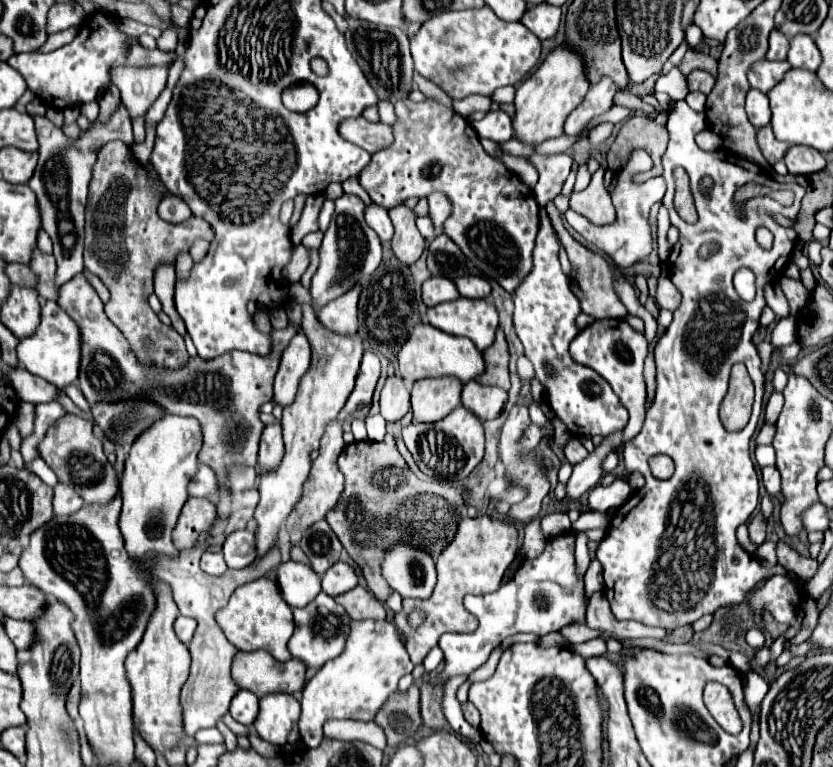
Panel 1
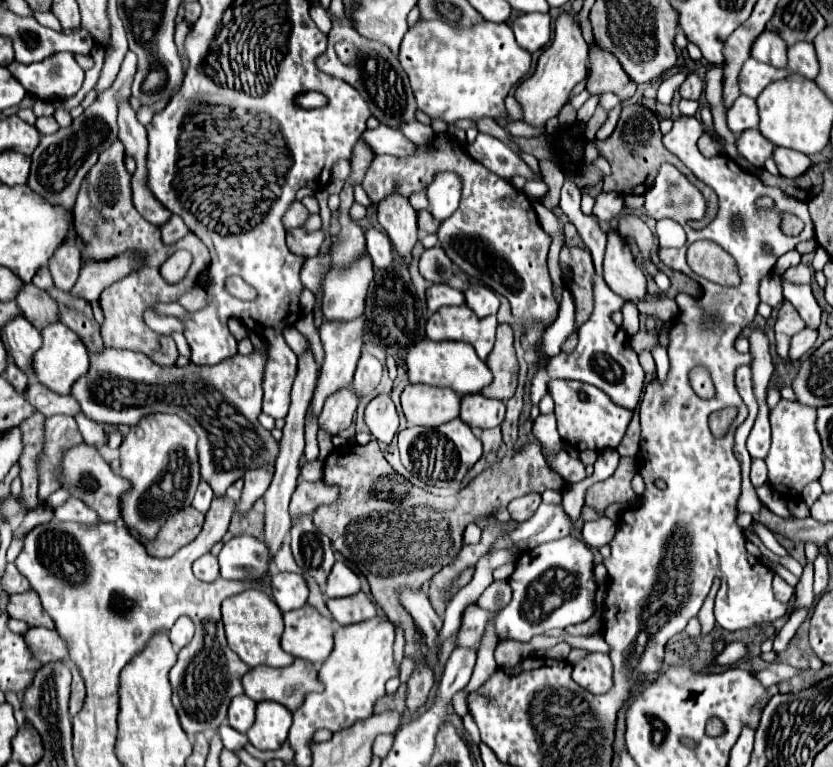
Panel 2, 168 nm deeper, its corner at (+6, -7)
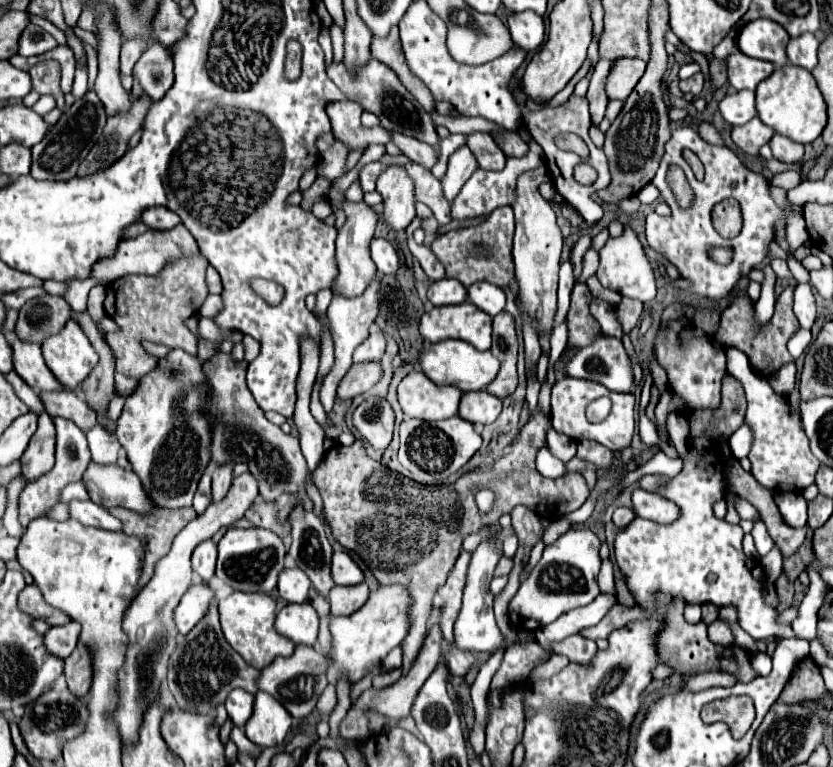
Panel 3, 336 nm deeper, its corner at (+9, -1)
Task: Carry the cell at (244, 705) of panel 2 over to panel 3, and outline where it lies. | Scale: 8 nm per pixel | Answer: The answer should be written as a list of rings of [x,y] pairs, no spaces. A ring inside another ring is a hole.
[[[232,690],[226,698],[228,716],[238,728],[244,728],[246,720],[252,716],[252,706],[254,706],[254,696],[246,690]]]

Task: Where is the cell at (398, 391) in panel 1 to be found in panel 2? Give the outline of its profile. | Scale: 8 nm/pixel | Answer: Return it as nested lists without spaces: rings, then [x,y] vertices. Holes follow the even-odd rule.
[[[377,394],[365,408],[365,424],[375,440],[389,444],[399,428],[399,414],[391,394]]]

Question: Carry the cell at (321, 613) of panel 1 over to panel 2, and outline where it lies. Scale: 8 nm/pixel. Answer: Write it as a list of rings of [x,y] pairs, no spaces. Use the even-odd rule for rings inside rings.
[[[303,606],[283,614],[285,632],[281,648],[301,660],[321,664],[333,650],[333,620],[325,618],[317,608]]]

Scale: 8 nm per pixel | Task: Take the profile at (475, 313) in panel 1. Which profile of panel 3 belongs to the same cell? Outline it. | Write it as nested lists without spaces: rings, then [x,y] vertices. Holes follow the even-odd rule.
[[[462,302],[456,306],[438,306],[432,308],[430,312],[426,312],[420,320],[420,334],[428,340],[428,342],[442,342],[442,340],[464,340],[468,344],[472,344],[478,350],[490,350],[490,342],[492,342],[492,318],[486,316],[486,312],[478,310],[474,304],[470,302]]]

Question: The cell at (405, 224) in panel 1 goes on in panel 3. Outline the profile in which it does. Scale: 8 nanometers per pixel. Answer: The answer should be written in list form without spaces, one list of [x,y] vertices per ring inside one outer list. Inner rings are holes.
[[[388,166],[380,176],[376,190],[384,198],[384,220],[392,230],[404,230],[414,212],[414,182],[406,174],[404,166]]]

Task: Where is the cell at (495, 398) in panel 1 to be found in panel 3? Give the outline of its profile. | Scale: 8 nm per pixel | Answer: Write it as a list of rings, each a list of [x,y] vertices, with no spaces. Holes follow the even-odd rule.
[[[486,390],[466,392],[460,400],[460,416],[472,424],[492,424],[502,410],[502,400]]]

